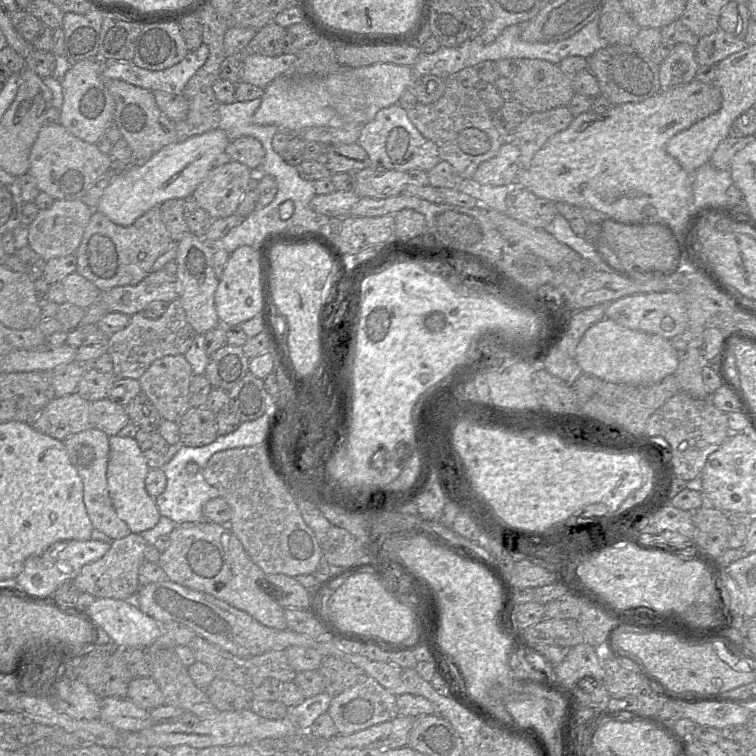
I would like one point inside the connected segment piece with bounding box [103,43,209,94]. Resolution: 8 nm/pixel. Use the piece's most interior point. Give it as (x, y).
(173, 80)

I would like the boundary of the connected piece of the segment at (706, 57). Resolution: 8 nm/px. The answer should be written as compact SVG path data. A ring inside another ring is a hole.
M722 29L699 38L695 48L695 59L699 66L717 65L728 56L743 50L747 44Z

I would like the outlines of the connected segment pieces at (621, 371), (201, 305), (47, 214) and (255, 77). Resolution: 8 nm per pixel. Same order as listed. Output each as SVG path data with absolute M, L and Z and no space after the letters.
M608 318L592 325L584 333L574 359L583 373L627 385L653 385L674 374L679 363L670 340L656 334L629 329Z
M189 231L175 245L179 300L195 332L205 334L221 324L214 302L214 295L219 282L213 268L215 250L204 238L195 236Z
M55 200L48 209L40 209L27 228L27 245L44 261L74 255L84 231L89 223L93 209L82 200Z
M245 53L241 57L241 81L265 88L275 78L286 73L295 60L295 54L266 56L256 53Z

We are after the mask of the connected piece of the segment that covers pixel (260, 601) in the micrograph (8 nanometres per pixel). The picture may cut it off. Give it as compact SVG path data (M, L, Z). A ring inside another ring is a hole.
M210 521L186 522L177 524L169 537L169 547L158 562L168 580L225 601L267 627L287 629L284 608L263 591L267 575L251 560L229 527Z

